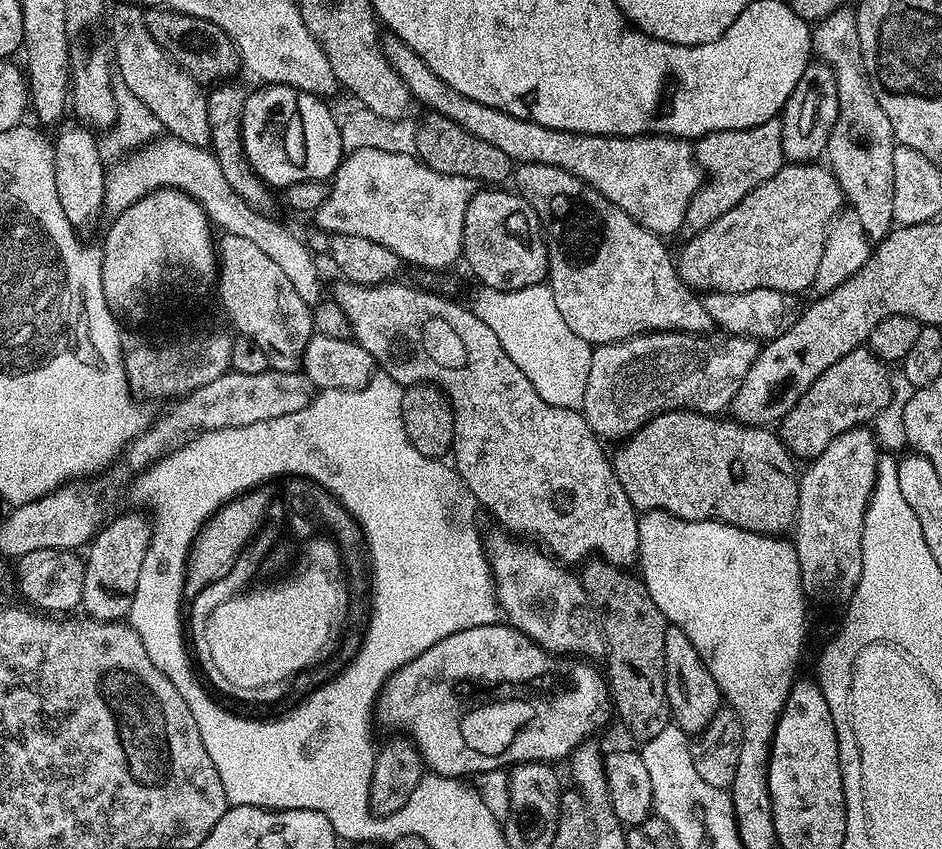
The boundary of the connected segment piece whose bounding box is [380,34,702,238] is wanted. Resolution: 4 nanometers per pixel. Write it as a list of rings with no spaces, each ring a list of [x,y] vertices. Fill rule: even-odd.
[[[388,34],[381,39],[380,45],[386,54],[386,62],[390,62],[402,82],[406,82],[409,97],[415,103],[417,100],[425,104],[423,107],[427,111],[442,114],[450,118],[450,122],[458,122],[462,130],[478,134],[482,142],[498,146],[498,150],[517,165],[558,166],[574,174],[658,237],[668,238],[671,232],[679,233],[683,229],[686,210],[702,183],[700,166],[689,141],[675,136],[591,136],[538,126],[538,122],[514,118],[494,106],[458,94],[458,90],[442,82],[423,58],[402,42],[402,38]]]

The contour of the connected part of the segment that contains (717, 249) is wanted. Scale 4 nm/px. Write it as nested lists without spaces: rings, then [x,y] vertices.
[[[820,162],[810,164],[785,163],[774,174],[774,178],[764,180],[742,202],[738,202],[722,218],[710,222],[706,230],[695,233],[684,249],[678,252],[678,271],[689,288],[700,294],[713,292],[745,292],[769,288],[793,294],[809,291],[815,282],[818,264],[822,260],[826,246],[828,227],[841,215],[840,207],[846,201],[840,183],[831,168]]]

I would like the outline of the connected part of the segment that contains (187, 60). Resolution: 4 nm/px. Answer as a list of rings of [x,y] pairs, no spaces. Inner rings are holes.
[[[148,8],[144,13],[146,26],[154,34],[154,42],[168,51],[169,56],[201,82],[224,82],[241,67],[240,55],[232,45],[232,40],[214,22],[194,18],[190,14],[171,12],[168,8]]]

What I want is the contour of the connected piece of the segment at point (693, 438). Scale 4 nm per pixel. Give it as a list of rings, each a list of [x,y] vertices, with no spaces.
[[[677,410],[674,412],[664,412],[660,416],[648,420],[637,431],[632,433],[623,441],[624,444],[615,453],[611,453],[612,469],[622,482],[622,490],[626,490],[626,498],[636,507],[637,513],[645,512],[669,512],[672,516],[677,516],[683,520],[716,520],[722,524],[733,524],[736,528],[741,528],[747,532],[762,532],[766,536],[784,534],[784,531],[791,529],[795,525],[796,517],[800,511],[800,482],[797,476],[794,457],[782,441],[779,435],[771,427],[758,424],[742,424],[738,420],[725,418],[716,414],[705,414],[702,412],[689,412],[687,410]]]

